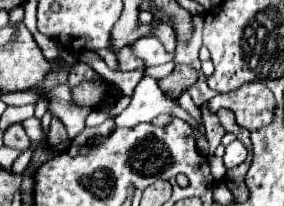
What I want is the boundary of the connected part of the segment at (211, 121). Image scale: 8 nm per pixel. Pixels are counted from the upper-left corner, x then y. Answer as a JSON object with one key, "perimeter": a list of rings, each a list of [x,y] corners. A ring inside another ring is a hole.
{"perimeter":[[[204,103],[200,107],[202,111],[202,123],[204,123],[204,129],[206,129],[206,139],[209,144],[209,153],[208,157],[211,158],[214,156],[214,151],[221,144],[222,137],[224,137],[224,127],[218,123],[218,117],[216,113],[212,113],[208,109],[208,103]]]}

